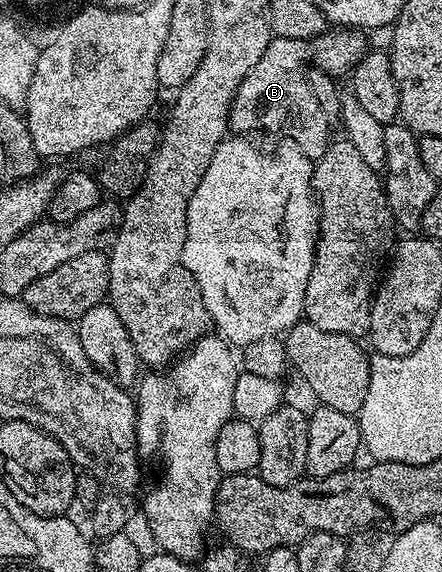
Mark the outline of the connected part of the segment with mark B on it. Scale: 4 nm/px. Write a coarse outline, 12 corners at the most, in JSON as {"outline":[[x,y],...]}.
{"outline":[[360,30],[270,38],[233,98],[229,126],[278,127],[311,160],[331,124],[307,78],[367,50]]}

